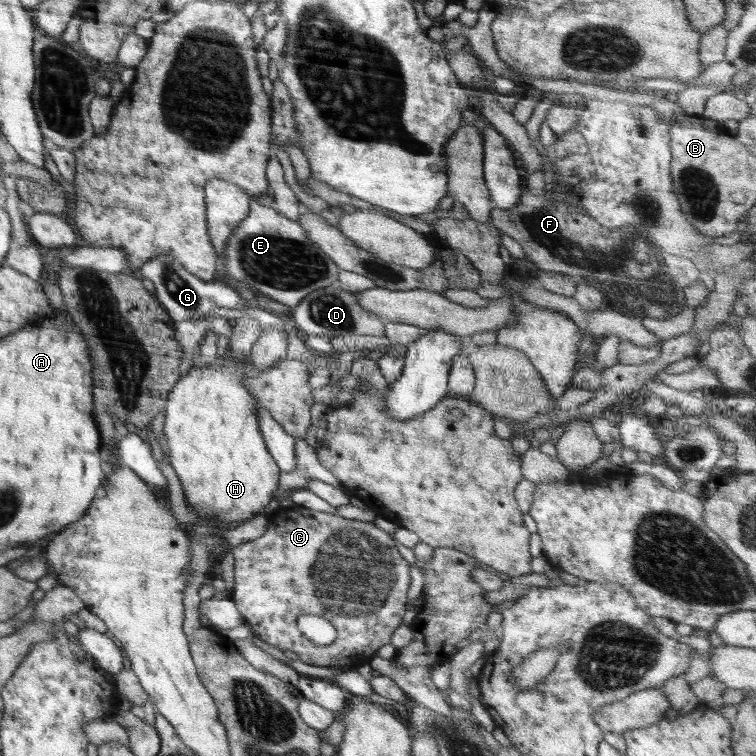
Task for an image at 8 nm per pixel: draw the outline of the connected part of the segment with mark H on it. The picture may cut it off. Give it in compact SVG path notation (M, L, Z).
M249 359L230 362L227 367L222 365L214 370L207 367L191 368L170 390L165 404L163 433L168 446L169 463L180 479L186 502L201 517L210 522L216 520L222 526L234 521L245 522L263 513L278 488L281 470L268 453L258 428L257 410L260 404L244 383L246 378L254 374L251 373Z

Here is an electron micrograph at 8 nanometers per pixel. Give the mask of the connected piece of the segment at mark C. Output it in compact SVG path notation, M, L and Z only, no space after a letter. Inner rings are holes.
M293 504L289 510L285 508L279 508L271 517L269 525L265 533L252 541L246 541L240 545L231 547L230 552L233 554L234 559L234 574L235 584L232 592L232 600L235 602L238 612L242 615L244 622L252 626L252 633L255 639L262 646L270 648L270 650L278 653L285 650L291 650L298 654L298 658L306 664L313 664L314 666L328 666L328 667L348 667L350 670L357 670L359 666L370 663L370 659L376 656L378 649L390 642L391 634L394 629L402 623L402 617L406 612L407 596L411 579L409 575L409 563L406 561L394 544L394 540L390 537L390 533L387 533L374 525L374 522L363 522L360 520L350 520L341 517L339 514L330 514L328 512L320 512L319 510L312 510L311 508L303 507L302 505ZM344 530L344 552L336 552L342 544L340 542L340 534ZM305 614L314 614L326 618L332 626L337 630L337 637L330 643L325 645L314 644L311 640L308 640L300 632L300 629L296 626L296 620L299 616Z

